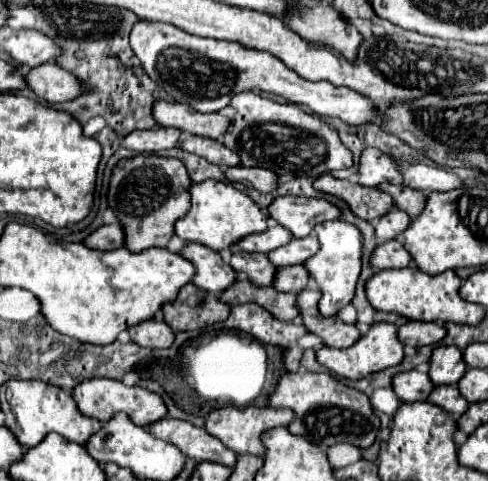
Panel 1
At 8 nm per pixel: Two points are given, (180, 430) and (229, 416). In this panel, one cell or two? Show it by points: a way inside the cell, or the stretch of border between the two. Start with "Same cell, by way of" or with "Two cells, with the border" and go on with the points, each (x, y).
Two cells, with the border (203, 427), (210, 435), (219, 439), (228, 449), (231, 449), (239, 456)

